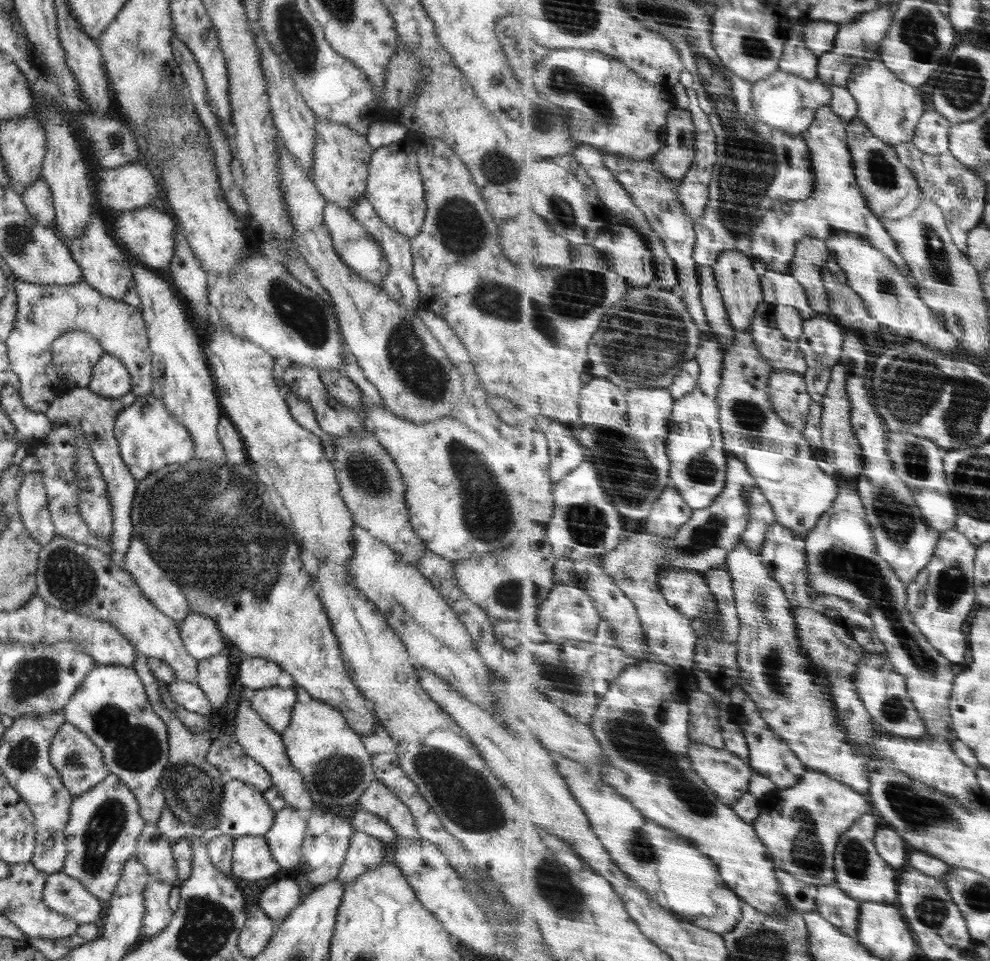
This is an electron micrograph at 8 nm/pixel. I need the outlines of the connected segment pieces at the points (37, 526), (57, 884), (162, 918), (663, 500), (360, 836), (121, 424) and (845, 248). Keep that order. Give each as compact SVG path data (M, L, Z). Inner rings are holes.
M28 473L17 490L18 509L24 528L41 546L55 535L55 526L48 511L48 496L39 474Z
M62 872L48 875L44 886L44 904L78 925L93 924L100 918L102 902L86 890L80 881Z
M150 881L144 890L144 924L140 932L141 940L150 940L158 936L165 927L168 927L173 916L173 911L168 906L170 893L174 886L180 883L164 883L163 881Z
M671 484L656 502L651 517L646 520L646 530L655 536L672 538L686 523L691 522L695 514L696 511L686 503L681 491Z
M354 832L349 846L336 879L343 886L384 861L382 843L364 832Z
M152 394L137 398L134 404L124 408L117 416L114 433L120 456L136 480L144 480L169 464L186 464L195 457L194 441L184 428Z
M843 231L828 240L827 245L835 260L846 272L848 284L866 301L870 314L886 326L892 326L888 324L890 320L898 324L892 326L890 329L892 332L916 338L948 356L954 356L956 350L962 347L960 339L954 336L953 332L946 330L940 313L935 312L925 302L918 285L912 284L912 280L905 275L903 269L896 265L887 253L876 248L869 237Z

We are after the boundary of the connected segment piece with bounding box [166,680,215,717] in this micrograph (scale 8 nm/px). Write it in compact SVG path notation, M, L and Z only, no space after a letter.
M174 680L166 685L172 700L181 704L186 710L201 714L202 716L209 715L215 717L211 702L196 682Z

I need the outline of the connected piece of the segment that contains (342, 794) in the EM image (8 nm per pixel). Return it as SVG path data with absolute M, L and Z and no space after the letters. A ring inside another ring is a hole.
M312 699L310 703L293 706L290 722L281 732L287 757L300 772L304 784L317 805L328 808L354 804L375 780L372 756L364 746L361 735L347 724L342 713L329 703Z

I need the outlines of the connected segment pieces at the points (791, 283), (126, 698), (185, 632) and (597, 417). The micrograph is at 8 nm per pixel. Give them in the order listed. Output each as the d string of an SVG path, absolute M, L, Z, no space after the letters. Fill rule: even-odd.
M754 257L754 260L757 273L762 278L768 302L772 300L772 296L776 292L776 300L780 304L786 304L786 298L788 298L788 304L794 304L807 318L818 315L812 308L806 287L793 274L790 276L790 272L774 270L760 258Z
M97 664L87 672L85 679L72 694L62 712L66 723L79 728L80 732L88 735L88 738L100 748L109 772L119 776L132 791L139 802L139 813L145 820L145 824L157 821L162 809L167 806L161 778L169 759L168 733L165 722L152 710L144 685L136 671L120 665Z
M190 613L182 622L177 623L177 627L184 649L197 661L226 654L228 646L217 624L210 617Z
M594 376L584 387L579 423L615 429L616 426L628 426L630 408L626 395L626 390L609 379Z

